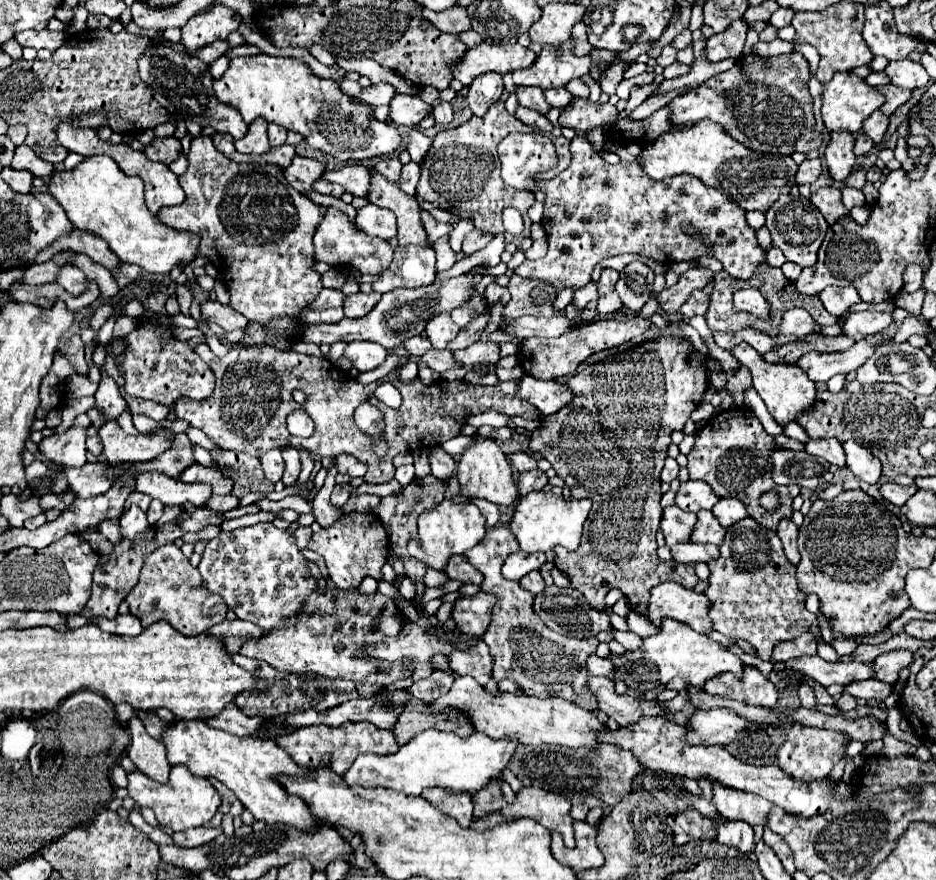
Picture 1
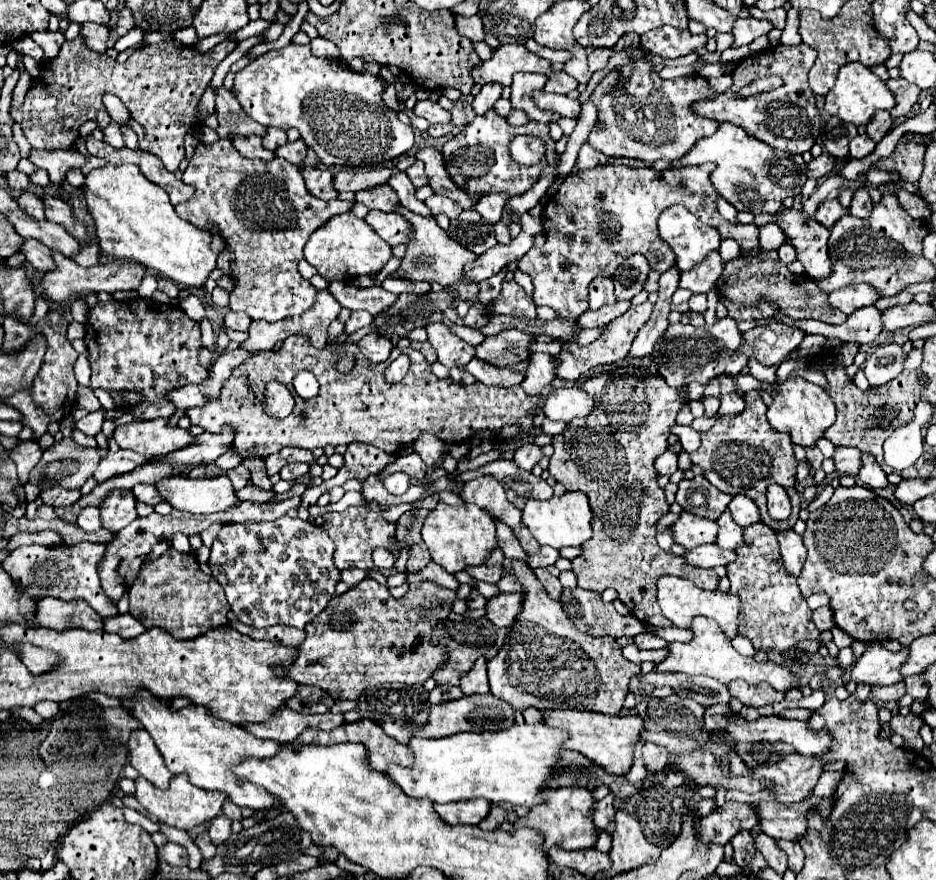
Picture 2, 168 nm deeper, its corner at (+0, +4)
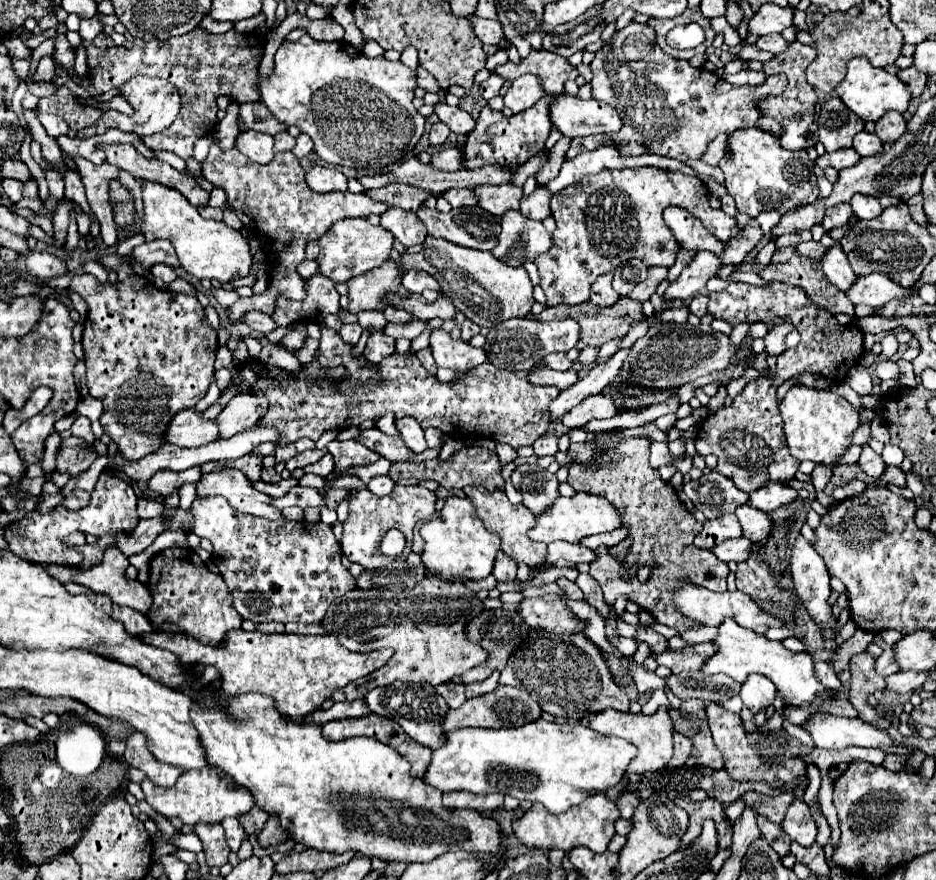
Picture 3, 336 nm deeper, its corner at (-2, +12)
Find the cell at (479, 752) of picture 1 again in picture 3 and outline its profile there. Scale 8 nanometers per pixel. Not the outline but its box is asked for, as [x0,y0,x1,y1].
[423,718,637,814]

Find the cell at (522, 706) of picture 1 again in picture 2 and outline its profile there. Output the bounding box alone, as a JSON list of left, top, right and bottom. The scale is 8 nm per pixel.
[545,710,645,776]

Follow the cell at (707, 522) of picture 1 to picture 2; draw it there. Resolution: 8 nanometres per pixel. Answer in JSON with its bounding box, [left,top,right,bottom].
[717,510,743,550]

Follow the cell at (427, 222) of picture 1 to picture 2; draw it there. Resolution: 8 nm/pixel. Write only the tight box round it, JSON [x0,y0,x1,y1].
[425,194,463,220]

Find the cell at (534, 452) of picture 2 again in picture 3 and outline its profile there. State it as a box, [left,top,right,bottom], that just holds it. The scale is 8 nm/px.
[533,434,557,458]

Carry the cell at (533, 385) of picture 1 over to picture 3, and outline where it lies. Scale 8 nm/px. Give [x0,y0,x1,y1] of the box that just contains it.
[561,394,619,428]

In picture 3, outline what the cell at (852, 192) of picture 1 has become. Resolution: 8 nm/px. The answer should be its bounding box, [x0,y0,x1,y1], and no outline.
[851,194,883,220]

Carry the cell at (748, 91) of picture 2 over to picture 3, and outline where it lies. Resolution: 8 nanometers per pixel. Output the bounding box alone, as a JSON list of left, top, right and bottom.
[567,22,787,160]

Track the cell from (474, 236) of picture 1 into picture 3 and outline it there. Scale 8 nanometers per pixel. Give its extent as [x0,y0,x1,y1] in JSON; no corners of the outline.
[415,204,501,250]

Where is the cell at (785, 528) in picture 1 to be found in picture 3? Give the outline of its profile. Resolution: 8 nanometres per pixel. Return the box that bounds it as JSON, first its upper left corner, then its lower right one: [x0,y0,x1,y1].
[789,534,835,630]

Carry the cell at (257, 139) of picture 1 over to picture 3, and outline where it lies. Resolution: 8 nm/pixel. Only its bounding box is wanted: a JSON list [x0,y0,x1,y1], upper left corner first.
[235,130,273,164]

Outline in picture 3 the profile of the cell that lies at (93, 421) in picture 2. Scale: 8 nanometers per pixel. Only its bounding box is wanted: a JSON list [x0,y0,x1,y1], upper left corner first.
[71,416,95,444]

